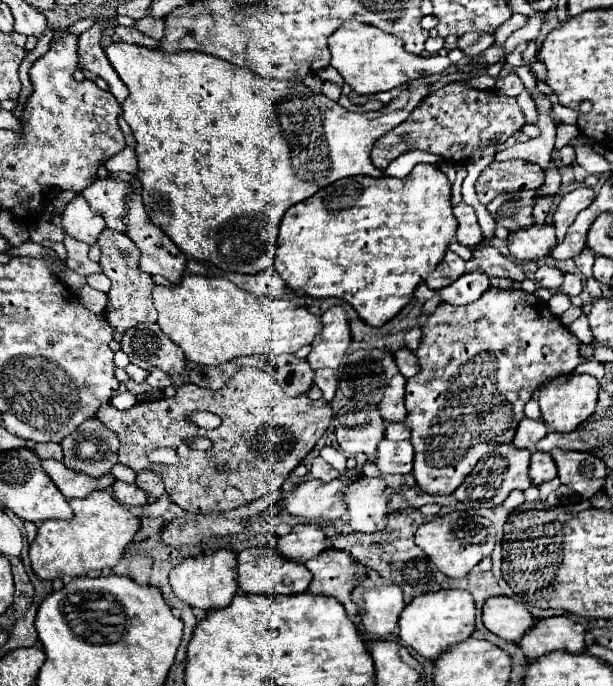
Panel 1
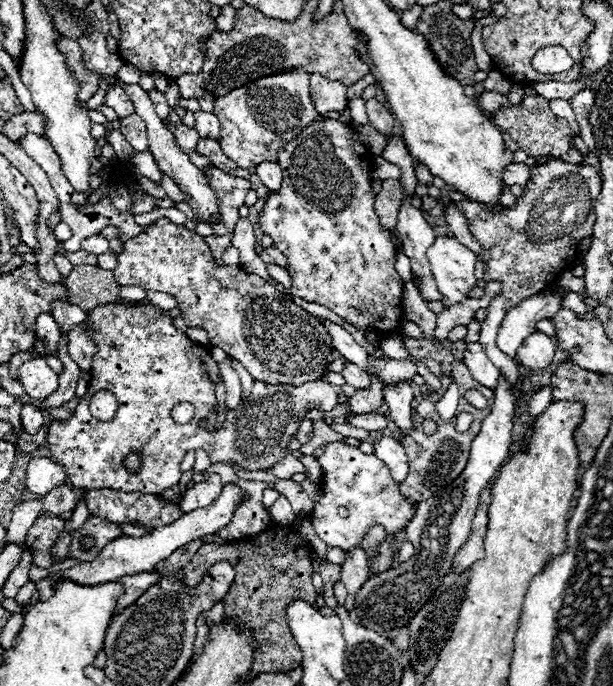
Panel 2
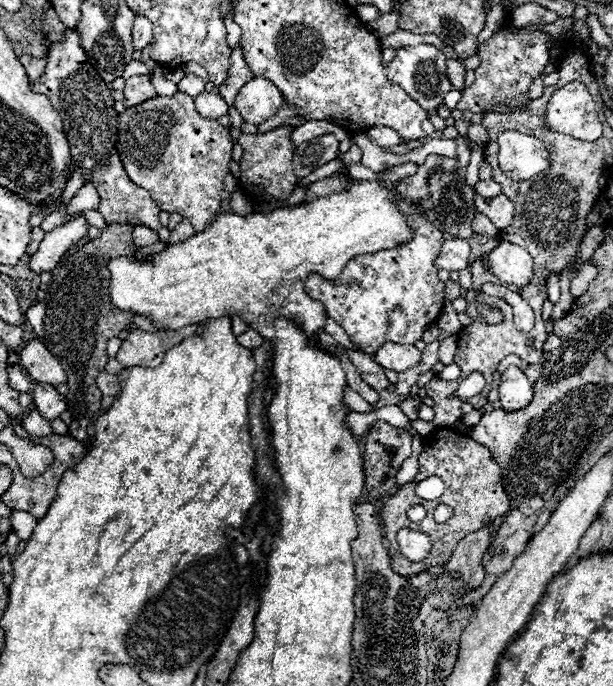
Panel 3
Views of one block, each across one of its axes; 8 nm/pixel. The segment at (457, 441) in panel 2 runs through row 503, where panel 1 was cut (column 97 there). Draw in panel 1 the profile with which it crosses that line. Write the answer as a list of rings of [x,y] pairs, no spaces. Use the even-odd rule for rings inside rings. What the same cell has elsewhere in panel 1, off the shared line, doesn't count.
[[[246,366],[220,390],[184,384],[178,386],[174,398],[138,402],[130,410],[118,410],[112,404],[104,404],[98,408],[96,418],[118,436],[120,464],[132,468],[136,474],[144,470],[158,474],[174,504],[188,512],[208,514],[214,510],[234,510],[280,490],[284,478],[326,432],[332,408],[328,402],[314,402],[308,396],[288,398],[268,372]],[[196,410],[220,416],[222,424],[216,430],[204,430],[192,424],[190,414]],[[196,436],[212,440],[212,448],[190,448],[188,442]],[[156,448],[174,448],[180,456],[180,464],[152,464],[148,454]],[[220,466],[228,466],[230,470],[220,472]]]

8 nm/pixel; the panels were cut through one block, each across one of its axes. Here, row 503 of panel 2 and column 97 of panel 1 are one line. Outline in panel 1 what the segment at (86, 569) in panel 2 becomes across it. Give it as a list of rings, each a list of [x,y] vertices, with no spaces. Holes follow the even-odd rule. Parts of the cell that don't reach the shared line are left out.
[[[78,196],[68,204],[60,222],[70,238],[88,246],[94,246],[100,232],[106,228],[102,218],[98,218],[98,214],[94,214],[90,206],[86,206],[86,202],[82,202]]]

